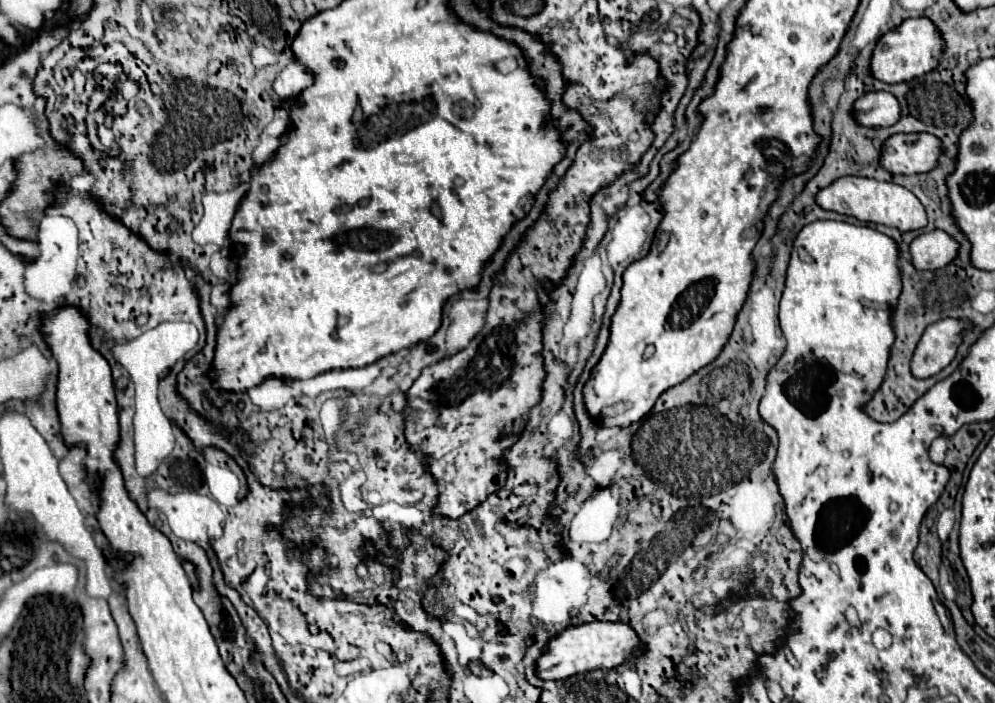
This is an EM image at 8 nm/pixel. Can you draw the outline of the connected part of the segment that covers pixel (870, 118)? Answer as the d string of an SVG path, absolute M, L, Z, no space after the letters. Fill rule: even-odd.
M870 92L854 104L856 120L862 126L880 128L880 126L892 126L900 120L900 104L890 92Z

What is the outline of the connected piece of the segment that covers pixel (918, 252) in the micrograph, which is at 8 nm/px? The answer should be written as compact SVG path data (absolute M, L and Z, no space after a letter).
M944 230L920 234L910 244L912 262L918 270L938 270L948 266L958 256L958 250L960 244Z

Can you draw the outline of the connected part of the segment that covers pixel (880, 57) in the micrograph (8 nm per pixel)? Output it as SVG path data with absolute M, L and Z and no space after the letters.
M922 16L922 18L914 18L914 20L904 20L898 28L884 34L880 38L878 46L874 48L872 74L878 80L888 82L888 84L910 82L914 78L920 78L924 74L936 70L942 52L944 52L942 32L938 30L938 26L930 18Z

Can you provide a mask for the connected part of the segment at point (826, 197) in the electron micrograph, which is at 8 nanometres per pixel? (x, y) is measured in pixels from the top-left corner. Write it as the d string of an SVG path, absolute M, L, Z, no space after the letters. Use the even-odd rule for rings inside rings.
M846 176L838 178L830 186L818 192L816 202L824 210L834 210L838 214L854 216L860 222L872 222L872 224L884 224L898 228L902 232L906 230L920 230L926 226L926 210L922 202L904 186L898 186L894 182L880 182L872 178L858 178L858 176Z

